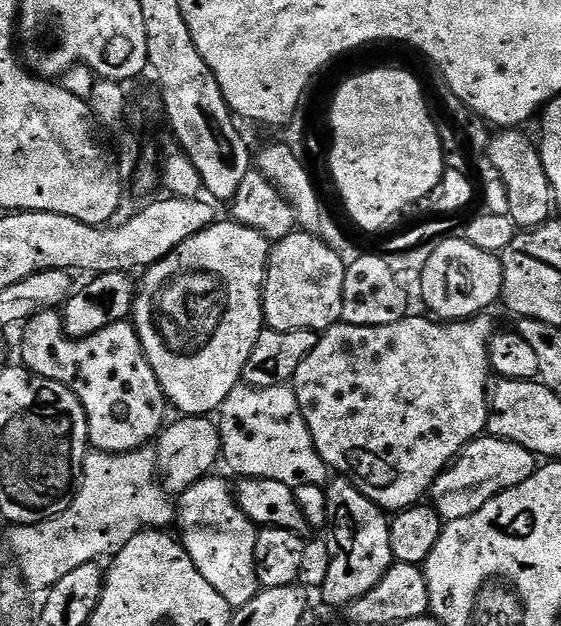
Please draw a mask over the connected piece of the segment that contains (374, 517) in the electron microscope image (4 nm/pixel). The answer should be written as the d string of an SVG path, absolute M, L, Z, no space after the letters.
M336 478L332 485L327 485L326 491L328 519L333 536L331 539L334 543L331 545L332 561L322 594L330 607L344 610L362 598L362 594L370 594L370 590L382 582L392 567L394 557L391 550L390 520L383 508L356 489L351 479Z

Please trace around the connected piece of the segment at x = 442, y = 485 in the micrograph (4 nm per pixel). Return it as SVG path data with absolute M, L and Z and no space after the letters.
M478 436L433 482L430 504L444 522L470 518L470 514L482 510L482 506L486 506L486 502L498 494L526 482L526 478L535 474L537 467L537 457L530 450L497 436Z

